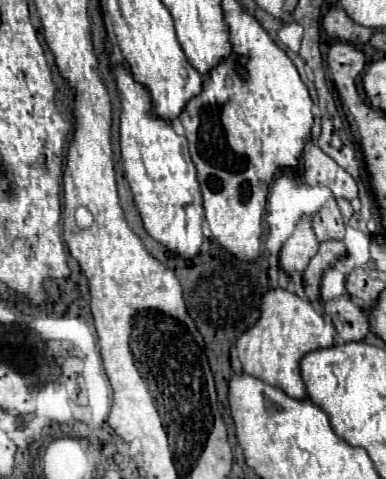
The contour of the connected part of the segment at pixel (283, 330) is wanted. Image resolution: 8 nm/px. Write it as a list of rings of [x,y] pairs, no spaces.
[[[272,288],[262,298],[260,320],[248,332],[244,332],[244,336],[240,336],[236,350],[244,366],[244,374],[284,390],[290,398],[306,400],[308,394],[300,376],[300,360],[308,352],[334,346],[334,336],[334,326],[326,324],[310,302],[304,302],[284,288]]]

